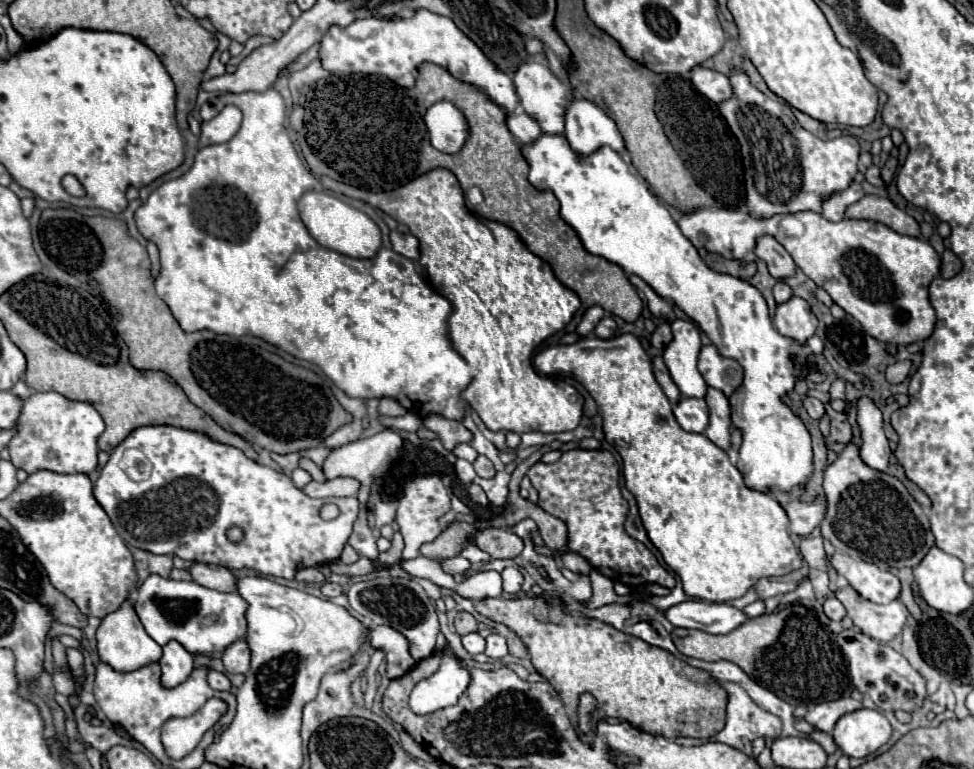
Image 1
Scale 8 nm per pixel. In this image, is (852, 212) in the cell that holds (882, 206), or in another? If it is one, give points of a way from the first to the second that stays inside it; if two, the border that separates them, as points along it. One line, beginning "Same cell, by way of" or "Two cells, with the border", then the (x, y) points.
Same cell, by way of (868, 201)

